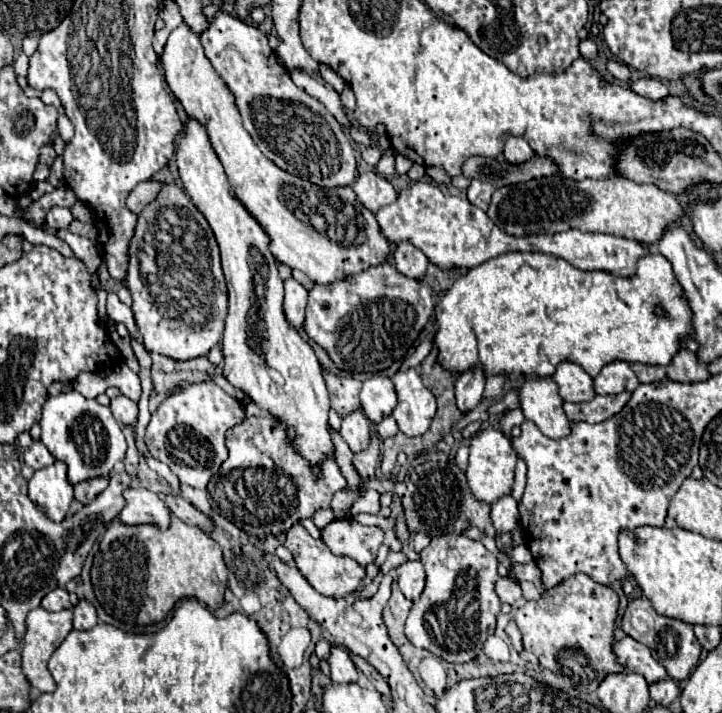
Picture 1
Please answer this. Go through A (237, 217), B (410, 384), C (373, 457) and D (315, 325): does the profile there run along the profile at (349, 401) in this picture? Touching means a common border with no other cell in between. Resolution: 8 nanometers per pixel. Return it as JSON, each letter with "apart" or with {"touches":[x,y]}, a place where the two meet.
{"A":{"touches":[326,388]},"B":"apart","C":"apart","D":{"touches":[345,372]}}

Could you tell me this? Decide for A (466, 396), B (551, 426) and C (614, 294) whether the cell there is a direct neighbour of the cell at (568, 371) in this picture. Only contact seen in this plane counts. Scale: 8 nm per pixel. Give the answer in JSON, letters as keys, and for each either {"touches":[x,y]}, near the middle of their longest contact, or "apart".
{"A":"apart","B":{"touches":[557,388]},"C":{"touches":[575,364]}}

